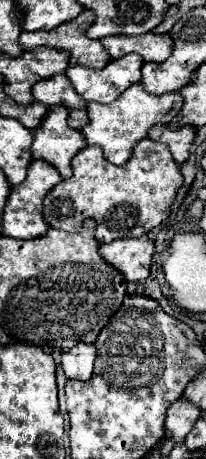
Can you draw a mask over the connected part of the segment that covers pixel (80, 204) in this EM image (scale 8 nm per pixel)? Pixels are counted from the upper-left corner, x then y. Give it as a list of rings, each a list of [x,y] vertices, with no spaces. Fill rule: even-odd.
[[[144,138],[138,142],[132,158],[122,164],[114,166],[110,164],[100,146],[86,146],[80,150],[72,160],[74,176],[58,184],[46,198],[44,198],[44,218],[50,224],[50,228],[66,230],[66,232],[78,232],[82,228],[82,222],[86,218],[94,218],[98,222],[96,226],[96,238],[100,242],[112,242],[116,238],[132,238],[148,234],[152,228],[160,226],[172,212],[172,204],[176,200],[176,192],[182,186],[184,178],[180,174],[180,166],[174,162],[168,146],[154,142],[150,138]]]

